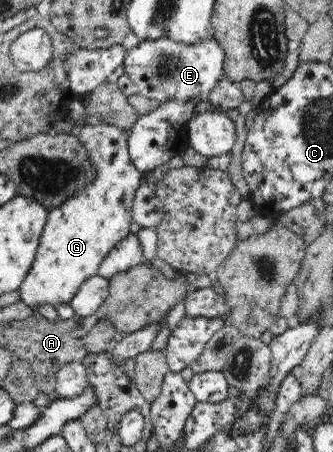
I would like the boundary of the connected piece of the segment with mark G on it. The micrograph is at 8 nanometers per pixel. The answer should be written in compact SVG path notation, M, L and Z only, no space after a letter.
M103 122L99 125L83 126L75 134L86 149L88 160L94 167L95 175L93 181L84 185L83 189L77 190L61 205L48 212L48 219L42 231L35 261L33 261L31 271L27 273L27 277L19 289L19 301L21 300L25 305L32 307L33 312L38 311L38 307L45 304L57 307L60 303L70 303L81 284L91 276L98 275L101 262L115 245L125 239L131 231L130 227L134 221L132 219L132 207L135 191L144 182L144 174L133 165L128 152L129 129Z

